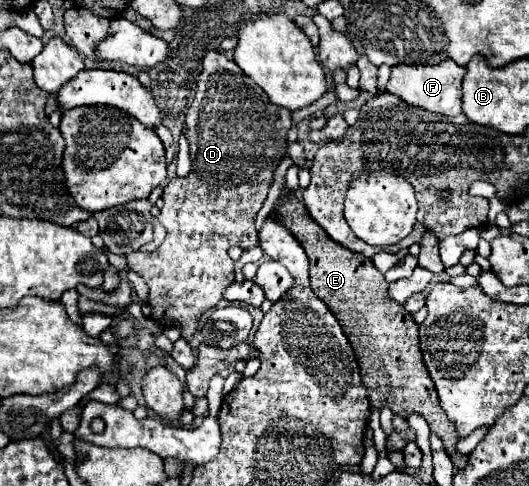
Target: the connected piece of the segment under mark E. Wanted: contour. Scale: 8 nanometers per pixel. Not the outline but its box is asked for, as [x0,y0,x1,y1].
[277,192,469,470]

